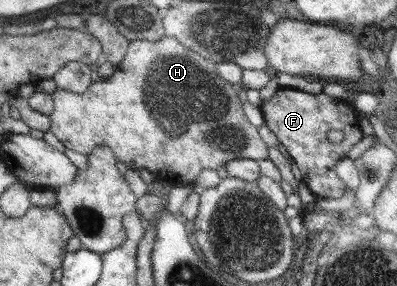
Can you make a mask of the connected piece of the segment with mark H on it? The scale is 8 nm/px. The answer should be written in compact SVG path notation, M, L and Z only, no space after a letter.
M164 35L164 38L158 41L132 40L128 51L119 64L115 65L115 72L109 78L96 80L92 85L89 85L86 93L72 93L69 90L57 89L53 92L54 109L51 118L51 132L64 144L67 149L90 156L90 153L98 146L107 146L113 150L117 157L117 162L121 162L128 167L128 170L140 172L141 169L150 171L154 179L163 181L172 185L172 187L187 187L193 184L196 177L205 169L218 169L225 166L231 160L250 159L258 162L260 159L268 158L268 147L264 145L264 141L260 139L258 131L254 125L248 123L248 119L244 117L242 111L242 101L238 99L236 91L232 89L232 84L226 81L225 78L218 73L217 64L206 59L198 52L186 49L177 39Z

